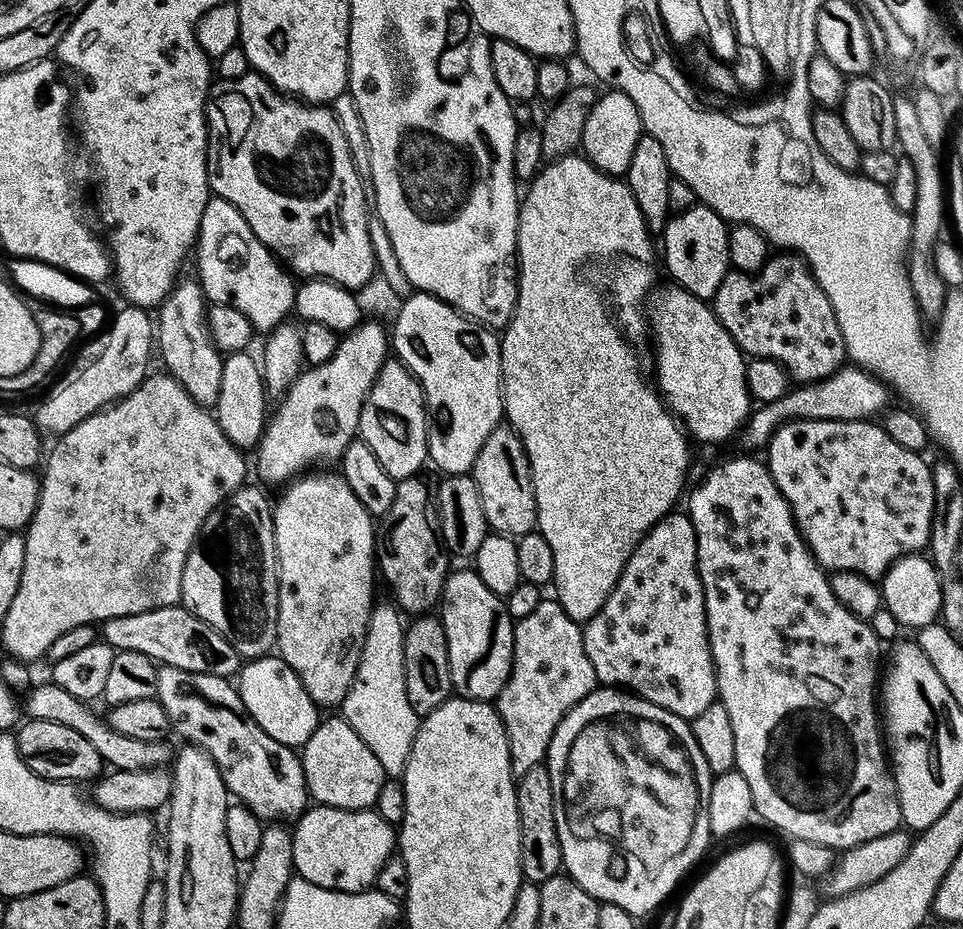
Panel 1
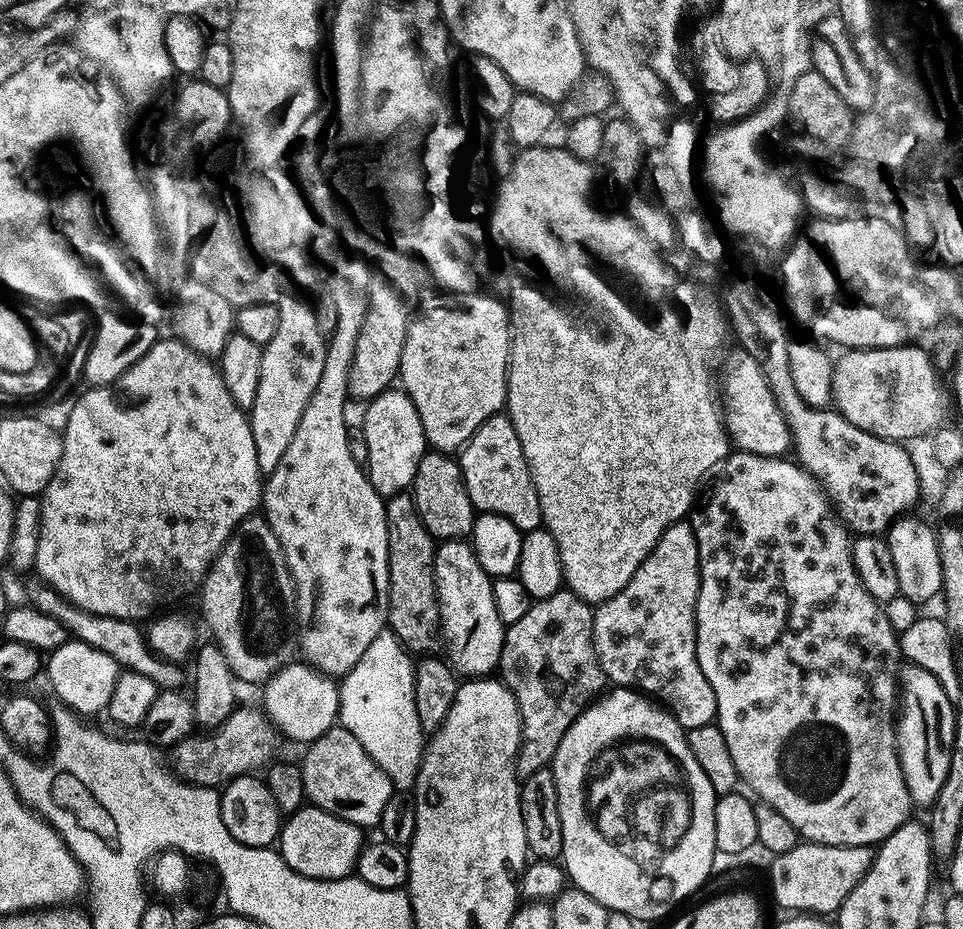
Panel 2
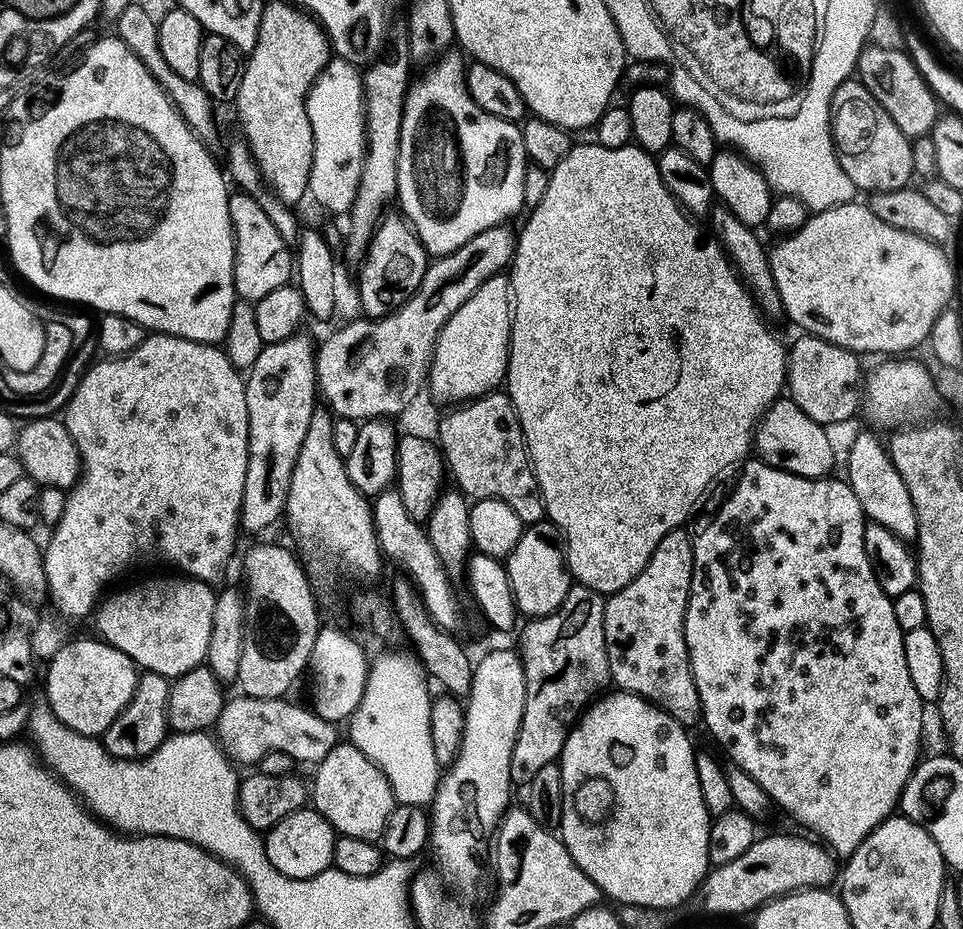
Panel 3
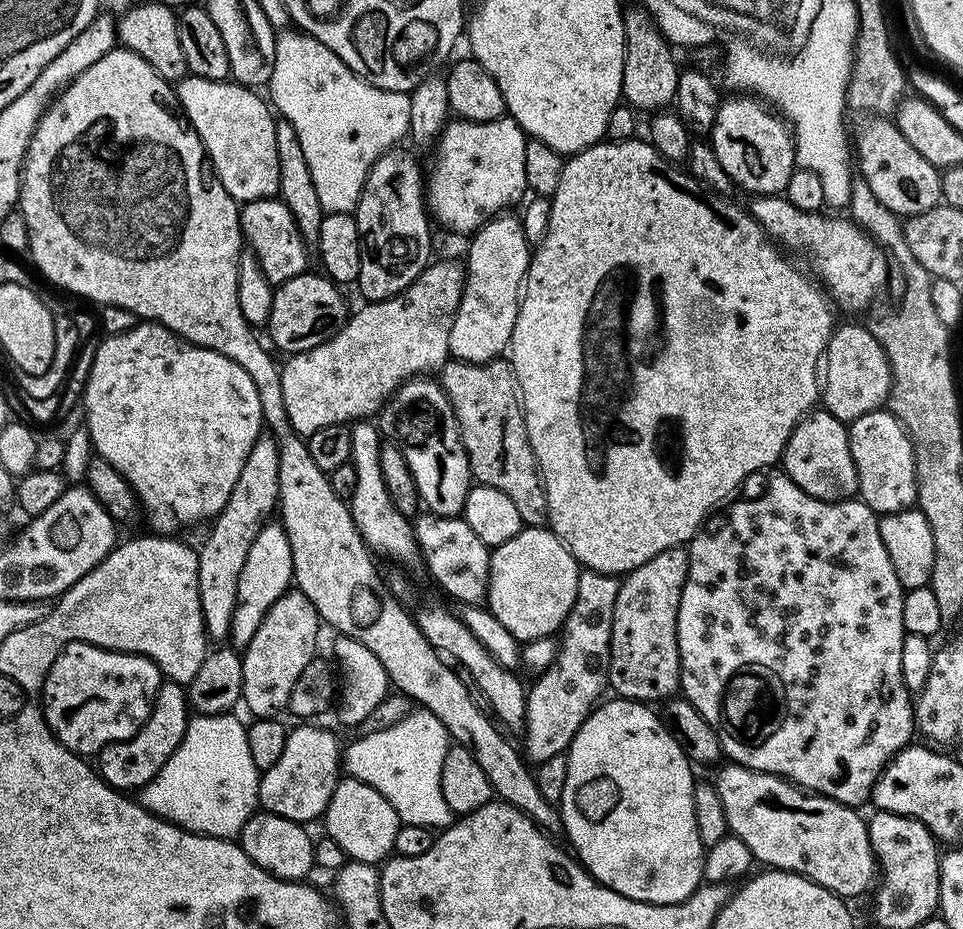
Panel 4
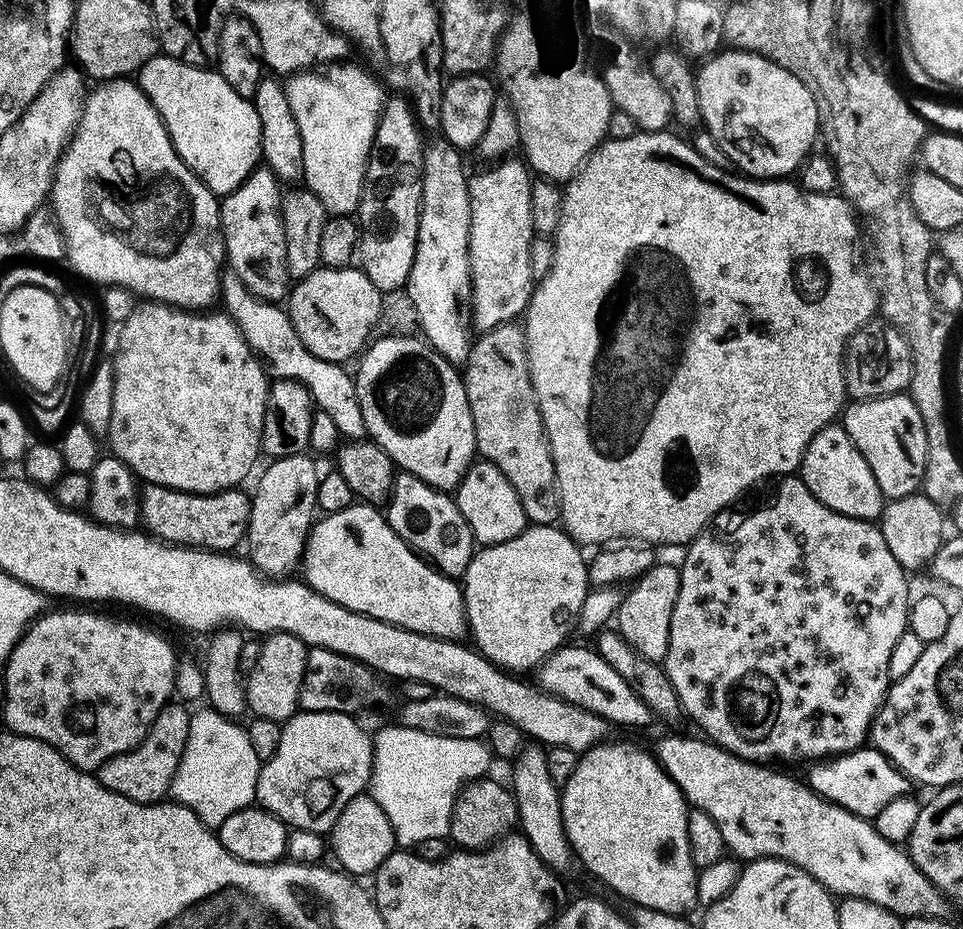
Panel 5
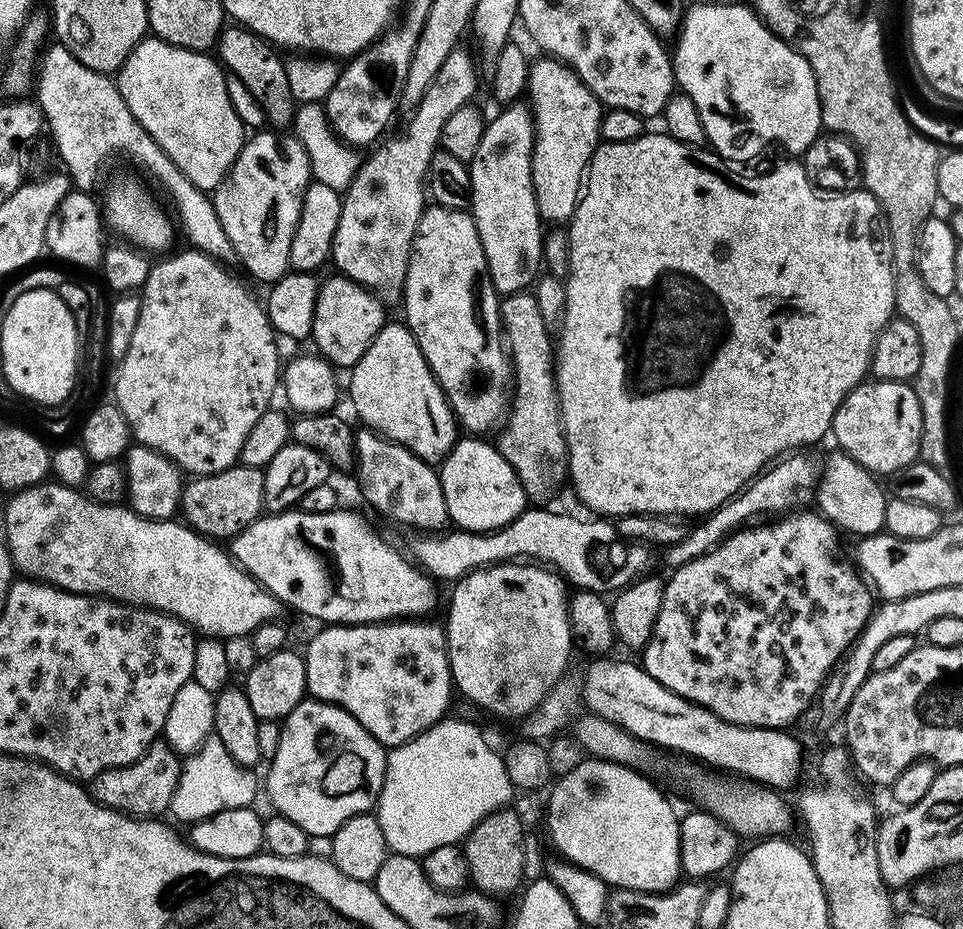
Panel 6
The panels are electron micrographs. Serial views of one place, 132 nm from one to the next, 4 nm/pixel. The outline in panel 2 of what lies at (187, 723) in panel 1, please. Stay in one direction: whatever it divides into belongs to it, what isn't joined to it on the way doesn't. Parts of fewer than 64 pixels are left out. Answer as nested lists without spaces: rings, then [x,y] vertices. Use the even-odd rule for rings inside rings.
[[[39,587],[29,590],[27,603],[31,607],[37,608],[42,614],[54,618],[62,626],[66,626],[71,639],[86,642],[86,646],[94,646],[94,650],[102,650],[102,654],[110,654],[110,658],[114,658],[120,663],[121,669],[146,674],[146,678],[150,678],[156,683],[157,689],[179,689],[183,680],[185,683],[186,672],[184,676],[183,670],[180,669],[181,665],[177,661],[165,659],[157,653],[148,643],[147,635],[142,628],[140,632],[141,625],[139,623],[122,618],[96,616],[92,612],[74,606],[69,600],[58,595],[53,588]]]

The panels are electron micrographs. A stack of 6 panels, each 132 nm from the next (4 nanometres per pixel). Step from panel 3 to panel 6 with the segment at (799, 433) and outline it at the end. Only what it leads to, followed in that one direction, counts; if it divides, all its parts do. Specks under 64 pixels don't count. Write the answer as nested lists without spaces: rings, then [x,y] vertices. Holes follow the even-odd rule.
[[[836,450],[829,460],[825,459],[820,473],[820,482],[816,486],[815,503],[818,505],[818,511],[826,520],[832,521],[837,529],[853,532],[853,537],[875,536],[877,532],[884,528],[884,519],[886,518],[886,506],[888,500],[884,492],[880,489],[880,484],[873,473],[867,472],[862,465],[854,458],[850,458],[843,450]]]

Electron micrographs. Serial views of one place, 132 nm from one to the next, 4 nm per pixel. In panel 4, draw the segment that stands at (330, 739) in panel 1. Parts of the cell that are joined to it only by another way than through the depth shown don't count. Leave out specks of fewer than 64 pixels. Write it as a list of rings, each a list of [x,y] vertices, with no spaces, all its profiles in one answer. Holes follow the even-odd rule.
[[[342,778],[336,783],[328,809],[322,817],[323,831],[334,842],[338,842],[338,846],[342,846],[349,861],[357,860],[375,866],[393,855],[401,823],[394,806],[390,806],[390,802],[386,802],[386,798],[382,798],[374,786],[351,778]]]

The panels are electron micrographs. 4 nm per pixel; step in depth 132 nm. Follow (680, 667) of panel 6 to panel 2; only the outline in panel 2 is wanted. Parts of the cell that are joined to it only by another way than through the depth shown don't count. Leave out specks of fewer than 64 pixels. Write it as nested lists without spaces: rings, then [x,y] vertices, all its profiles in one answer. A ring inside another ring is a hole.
[[[739,450],[724,457],[719,469],[720,481],[700,516],[700,524],[695,525],[700,555],[700,589],[696,606],[698,665],[702,674],[706,674],[706,682],[714,686],[715,723],[720,725],[726,746],[730,746],[730,758],[734,758],[740,780],[752,787],[751,795],[760,796],[756,798],[778,810],[778,814],[793,824],[805,841],[834,846],[879,846],[908,822],[914,811],[896,749],[894,713],[898,708],[898,669],[902,664],[900,641],[890,622],[886,622],[882,605],[862,586],[852,562],[850,533],[824,495],[820,483],[799,463],[789,460]]]

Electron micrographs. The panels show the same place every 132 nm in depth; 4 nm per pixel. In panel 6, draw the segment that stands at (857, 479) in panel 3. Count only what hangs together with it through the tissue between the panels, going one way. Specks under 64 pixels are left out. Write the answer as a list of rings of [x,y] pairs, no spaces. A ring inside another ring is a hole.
[[[869,379],[859,384],[840,403],[832,419],[831,435],[850,458],[859,462],[867,472],[895,474],[910,466],[920,456],[922,410],[915,387],[902,380]]]

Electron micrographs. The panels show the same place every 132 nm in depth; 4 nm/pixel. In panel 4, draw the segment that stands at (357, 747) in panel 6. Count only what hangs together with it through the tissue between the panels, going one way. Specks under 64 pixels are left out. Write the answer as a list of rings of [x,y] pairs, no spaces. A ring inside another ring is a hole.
[[[304,722],[292,728],[286,738],[282,758],[260,777],[259,807],[282,818],[301,822],[319,821],[328,809],[336,783],[342,779],[342,744],[332,732],[315,728],[315,723]]]

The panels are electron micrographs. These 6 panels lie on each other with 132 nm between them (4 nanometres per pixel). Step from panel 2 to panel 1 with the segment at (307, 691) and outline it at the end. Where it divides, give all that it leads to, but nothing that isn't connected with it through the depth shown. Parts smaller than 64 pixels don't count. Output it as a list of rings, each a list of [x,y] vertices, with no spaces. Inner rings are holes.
[[[269,654],[249,659],[238,673],[238,691],[248,717],[258,722],[258,726],[262,726],[270,738],[282,742],[287,748],[299,749],[304,745],[322,719],[321,709],[310,698],[310,694],[306,694],[306,686],[302,686],[298,674],[294,674],[294,670],[290,670],[288,663],[281,660],[279,655]]]

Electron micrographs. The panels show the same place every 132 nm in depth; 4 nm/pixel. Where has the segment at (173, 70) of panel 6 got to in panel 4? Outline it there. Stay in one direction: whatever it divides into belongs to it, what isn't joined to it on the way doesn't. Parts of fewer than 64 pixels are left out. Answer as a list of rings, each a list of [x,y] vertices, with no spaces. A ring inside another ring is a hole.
[[[188,75],[175,85],[174,91],[179,107],[188,119],[191,128],[197,132],[201,142],[204,146],[205,155],[207,156],[209,165],[211,166],[213,175],[218,177],[219,182],[224,186],[225,191],[230,194],[231,198],[237,203],[248,203],[250,201],[258,201],[265,199],[273,199],[280,191],[280,183],[278,182],[278,152],[277,143],[275,141],[276,118],[269,106],[269,103],[263,98],[259,97],[260,94],[253,89],[242,87],[240,84],[233,81],[220,81],[212,79],[204,79],[201,76]]]

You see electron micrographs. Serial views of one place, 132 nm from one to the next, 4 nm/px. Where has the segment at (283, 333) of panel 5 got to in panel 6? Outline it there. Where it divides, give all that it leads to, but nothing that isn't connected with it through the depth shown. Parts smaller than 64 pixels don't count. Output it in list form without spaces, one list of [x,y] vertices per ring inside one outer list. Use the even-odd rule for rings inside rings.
[[[58,42],[50,44],[43,49],[38,60],[38,71],[34,76],[34,100],[39,104],[50,132],[52,128],[56,152],[65,164],[63,167],[73,185],[80,190],[91,189],[91,184],[95,182],[96,175],[107,162],[108,156],[115,152],[133,156],[172,199],[172,204],[176,207],[175,219],[183,235],[184,232],[188,235],[188,240],[192,243],[189,245],[214,257],[225,266],[231,265],[236,260],[236,251],[234,246],[230,246],[230,238],[226,238],[226,230],[222,230],[222,222],[218,222],[218,214],[209,193],[196,186],[182,170],[178,170],[178,166],[170,162],[170,158],[157,146],[154,138],[150,138],[148,131],[134,118],[134,114],[130,114],[130,106],[126,106],[111,75],[82,66],[82,62],[78,62],[78,58],[74,58],[74,54],[66,50],[66,46]]]

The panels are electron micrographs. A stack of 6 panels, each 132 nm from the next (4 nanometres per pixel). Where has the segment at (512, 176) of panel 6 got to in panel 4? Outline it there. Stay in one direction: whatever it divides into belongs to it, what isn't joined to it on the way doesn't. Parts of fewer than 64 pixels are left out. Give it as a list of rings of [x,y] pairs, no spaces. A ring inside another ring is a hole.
[[[512,214],[494,216],[484,224],[483,228],[476,229],[471,237],[472,245],[468,248],[464,273],[464,297],[460,299],[460,305],[454,314],[454,326],[450,326],[448,350],[455,359],[465,360],[471,364],[485,364],[491,360],[501,359],[509,351],[514,334],[514,322],[518,318],[524,277],[528,274],[530,245],[520,229],[520,216],[508,215]]]

